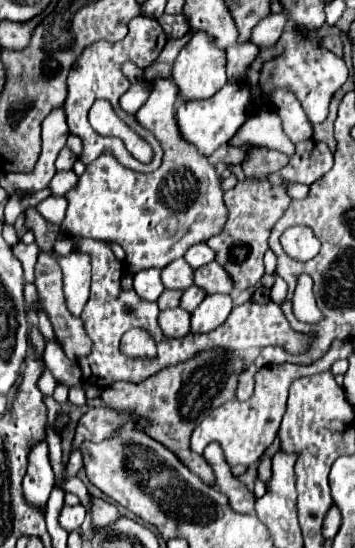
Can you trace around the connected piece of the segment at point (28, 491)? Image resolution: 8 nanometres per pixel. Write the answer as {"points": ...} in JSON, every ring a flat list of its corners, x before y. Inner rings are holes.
{"points":[[46,440,34,444,28,456,28,472,24,476,24,496,32,506,44,508,54,488,54,472,48,458]]}

